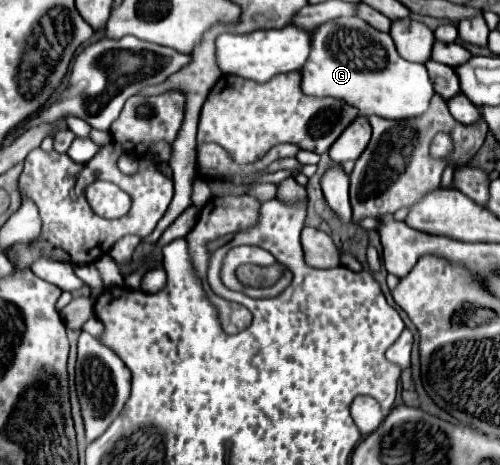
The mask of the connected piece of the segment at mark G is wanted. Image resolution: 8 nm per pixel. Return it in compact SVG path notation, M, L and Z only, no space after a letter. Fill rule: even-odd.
M338 18L322 24L312 32L314 42L310 56L302 68L302 90L310 96L334 96L342 98L344 102L356 106L362 116L380 116L390 120L404 120L422 116L426 108L430 106L434 92L434 82L430 80L430 74L424 64L414 64L404 60L390 34L378 32L370 24L366 24L362 18Z

